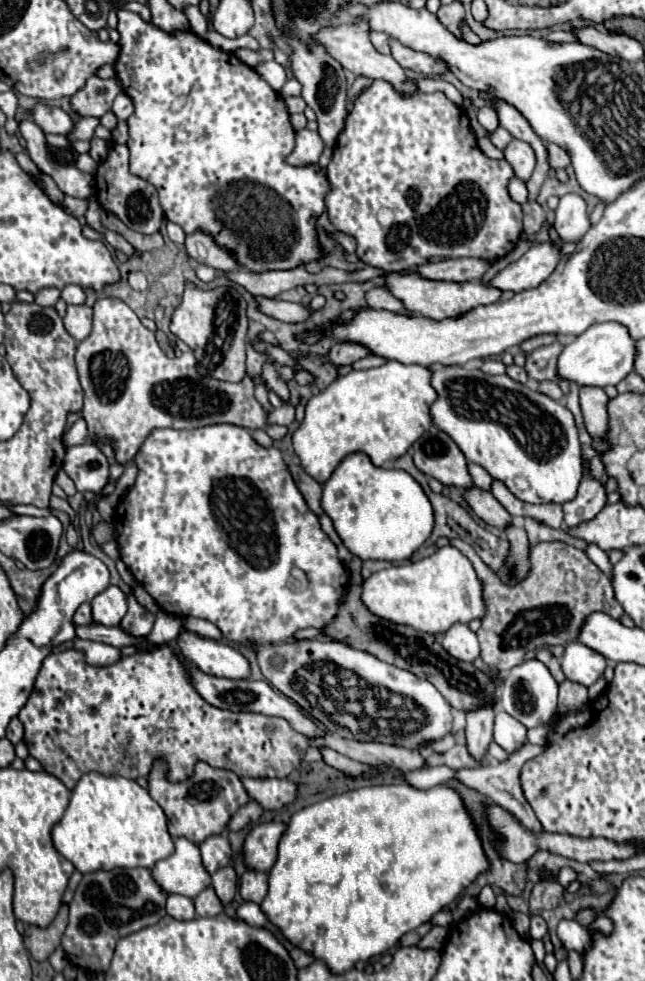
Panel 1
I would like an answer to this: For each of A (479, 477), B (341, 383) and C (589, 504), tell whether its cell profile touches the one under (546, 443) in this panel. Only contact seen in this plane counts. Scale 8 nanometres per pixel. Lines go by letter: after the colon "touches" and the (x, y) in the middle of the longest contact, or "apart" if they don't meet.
A: touches (482, 467)
B: touches (435, 396)
C: touches (578, 484)

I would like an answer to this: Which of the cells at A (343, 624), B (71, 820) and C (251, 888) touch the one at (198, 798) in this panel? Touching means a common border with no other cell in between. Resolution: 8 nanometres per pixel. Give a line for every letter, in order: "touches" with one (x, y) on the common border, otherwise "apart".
A: apart
B: touches (162, 811)
C: apart

